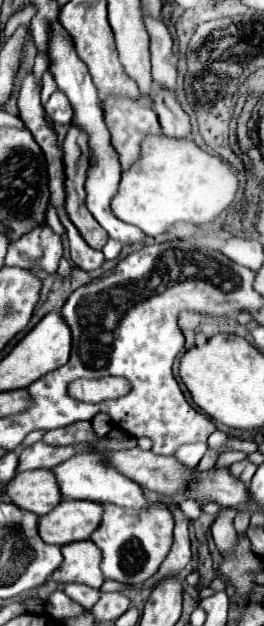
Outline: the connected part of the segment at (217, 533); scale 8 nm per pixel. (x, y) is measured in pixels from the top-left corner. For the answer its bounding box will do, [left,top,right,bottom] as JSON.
[212,506,236,552]

